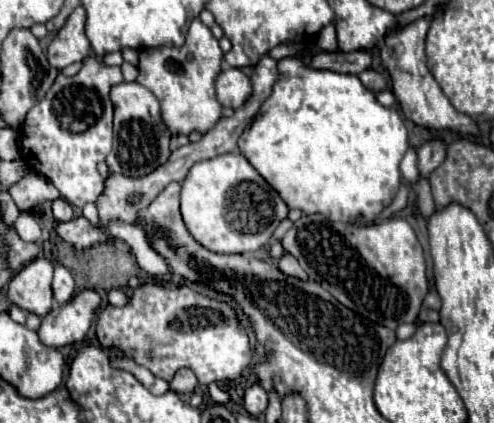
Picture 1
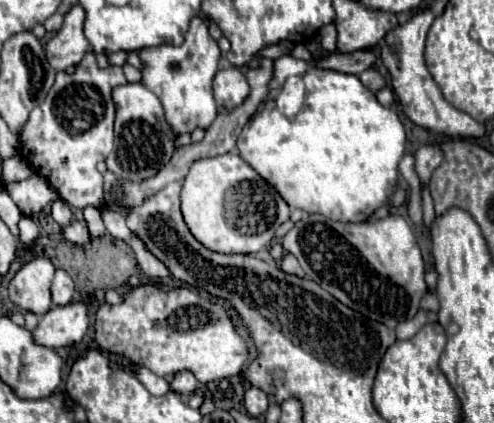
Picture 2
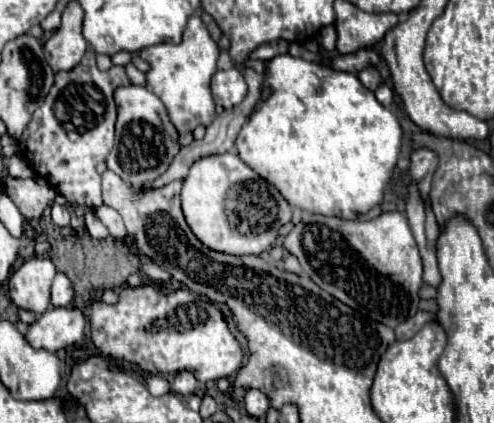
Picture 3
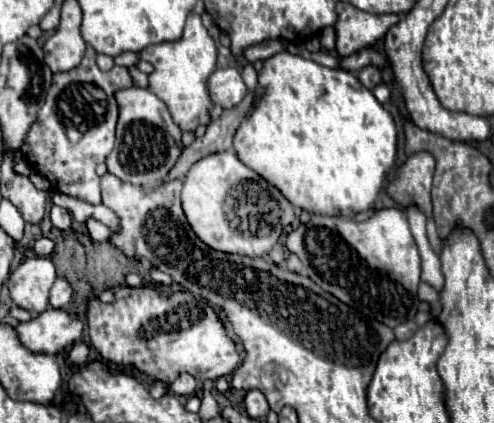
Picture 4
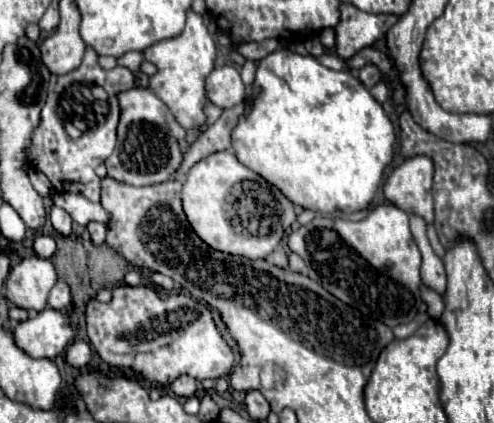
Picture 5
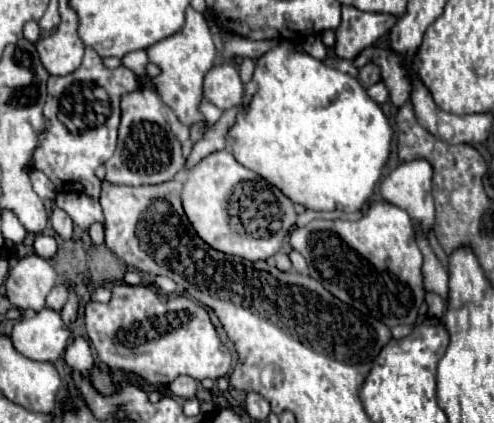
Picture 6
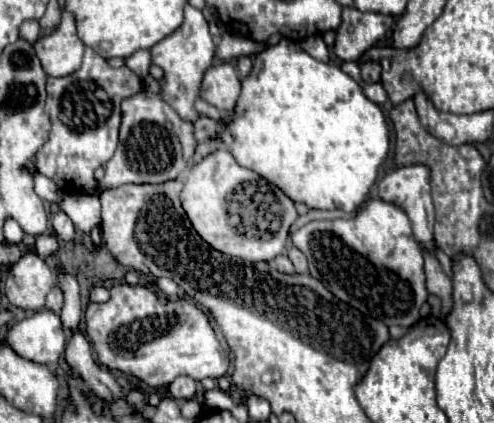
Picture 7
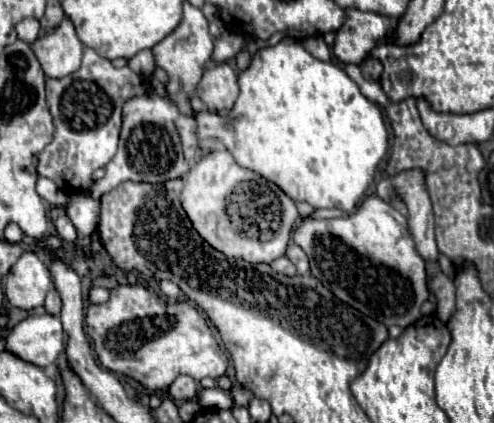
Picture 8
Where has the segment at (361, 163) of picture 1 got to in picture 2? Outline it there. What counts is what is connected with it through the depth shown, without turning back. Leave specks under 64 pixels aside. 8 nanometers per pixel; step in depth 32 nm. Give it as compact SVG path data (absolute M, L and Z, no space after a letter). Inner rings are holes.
M284 54L274 60L272 90L260 112L240 132L240 156L272 184L290 208L322 214L340 222L362 222L380 208L398 178L398 162L404 156L406 132L394 110L384 108L376 96L362 86L358 76L322 70L310 62Z

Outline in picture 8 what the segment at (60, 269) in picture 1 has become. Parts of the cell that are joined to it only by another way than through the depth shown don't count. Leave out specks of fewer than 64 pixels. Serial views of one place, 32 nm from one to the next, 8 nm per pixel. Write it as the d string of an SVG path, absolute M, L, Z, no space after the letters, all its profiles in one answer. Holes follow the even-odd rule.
M54 288L48 292L46 302L44 302L44 308L46 308L46 312L48 312L48 314L52 314L52 316L60 316L62 300L60 300L60 296L58 296L58 292L56 292Z

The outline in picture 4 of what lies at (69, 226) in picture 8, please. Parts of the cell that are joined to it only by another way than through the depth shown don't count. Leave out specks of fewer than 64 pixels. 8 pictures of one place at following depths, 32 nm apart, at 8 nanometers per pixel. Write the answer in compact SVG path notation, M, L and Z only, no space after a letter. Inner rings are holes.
M52 206L52 224L58 228L58 230L70 230L72 226L72 216L68 214L68 210L60 208L60 206Z

